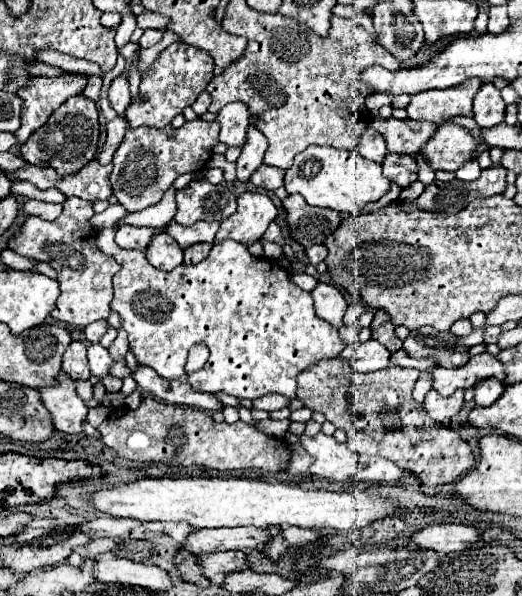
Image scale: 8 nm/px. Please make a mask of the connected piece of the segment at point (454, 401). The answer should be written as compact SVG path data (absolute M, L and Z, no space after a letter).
M430 389L426 393L426 399L424 399L424 409L428 411L428 415L434 421L444 423L444 421L448 421L452 415L456 415L460 411L462 403L464 403L464 389L458 389L450 397L442 397L436 389Z

